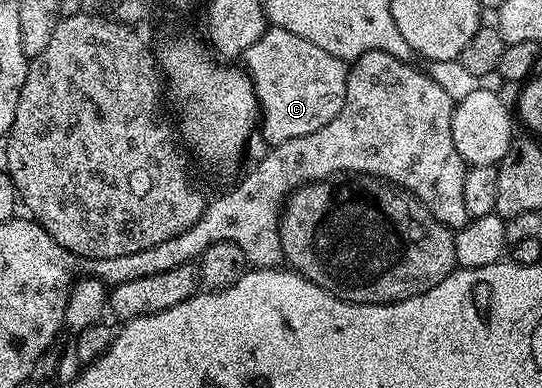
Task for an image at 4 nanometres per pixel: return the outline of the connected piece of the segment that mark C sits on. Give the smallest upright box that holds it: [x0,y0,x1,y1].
[242,25,348,147]

